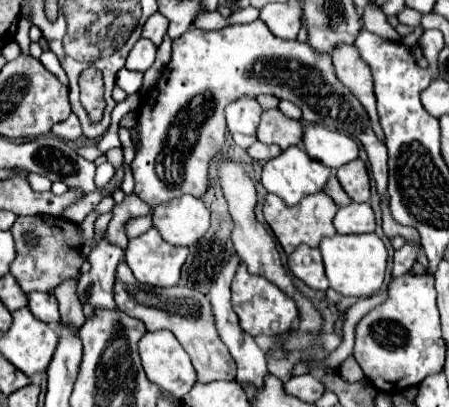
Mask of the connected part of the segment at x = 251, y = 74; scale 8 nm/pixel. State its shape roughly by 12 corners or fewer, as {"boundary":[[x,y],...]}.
{"boundary":[[257,19],[189,29],[137,111],[149,207],[201,197],[227,103],[269,93],[363,143],[387,147],[331,55]]}

